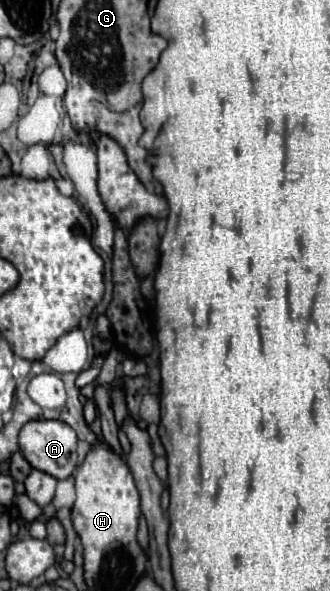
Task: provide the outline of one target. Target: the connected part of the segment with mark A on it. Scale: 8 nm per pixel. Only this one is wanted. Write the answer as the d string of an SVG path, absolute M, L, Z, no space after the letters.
M34 420L34 422L24 424L20 430L18 444L20 444L24 458L28 460L28 464L32 468L42 470L42 472L54 476L56 480L66 480L76 468L78 438L76 438L76 432L60 420Z

